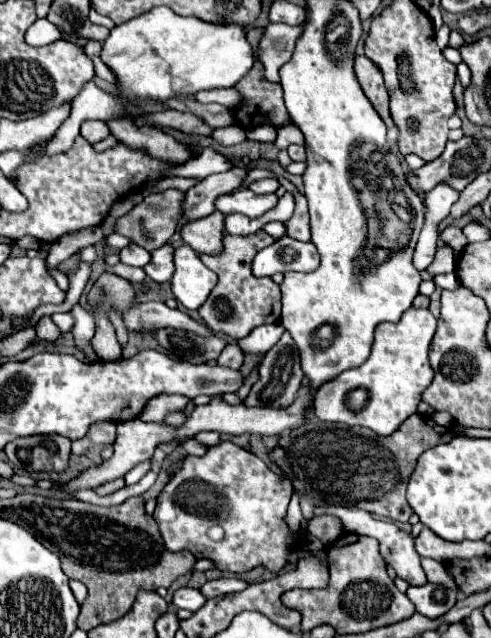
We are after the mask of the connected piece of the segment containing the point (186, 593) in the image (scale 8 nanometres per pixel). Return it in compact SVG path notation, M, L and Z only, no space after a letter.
M183 587L183 589L177 589L175 595L173 595L173 605L177 609L187 609L191 613L195 613L197 609L201 609L201 605L205 603L207 599L203 597L203 593L199 589L191 589L191 587Z

